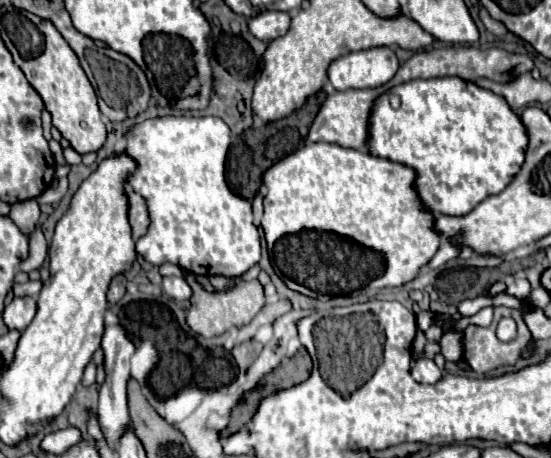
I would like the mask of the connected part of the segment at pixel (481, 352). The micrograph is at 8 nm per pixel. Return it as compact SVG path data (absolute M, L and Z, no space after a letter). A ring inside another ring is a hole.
M498 306L494 308L494 320L488 328L482 326L468 326L464 330L464 360L472 366L474 372L486 374L488 370L500 364L514 364L516 358L522 354L524 348L530 346L532 334L526 328L518 310ZM502 316L510 316L518 324L518 336L512 342L500 342L496 338L496 324Z

